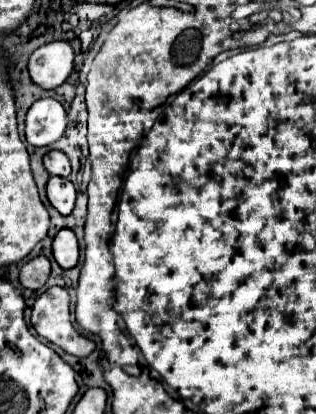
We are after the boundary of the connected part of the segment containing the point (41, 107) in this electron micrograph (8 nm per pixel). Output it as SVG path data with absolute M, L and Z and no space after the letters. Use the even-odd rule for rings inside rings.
M43 98L33 102L27 112L25 138L33 146L49 146L57 142L67 126L65 108L55 98Z

